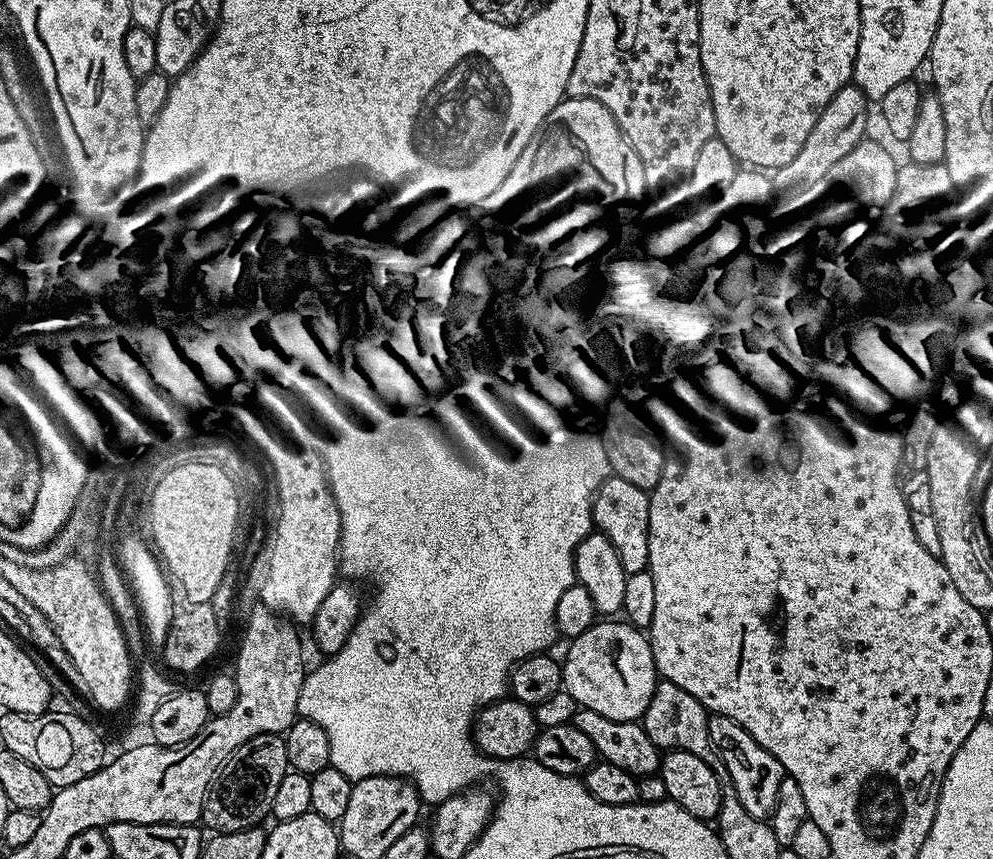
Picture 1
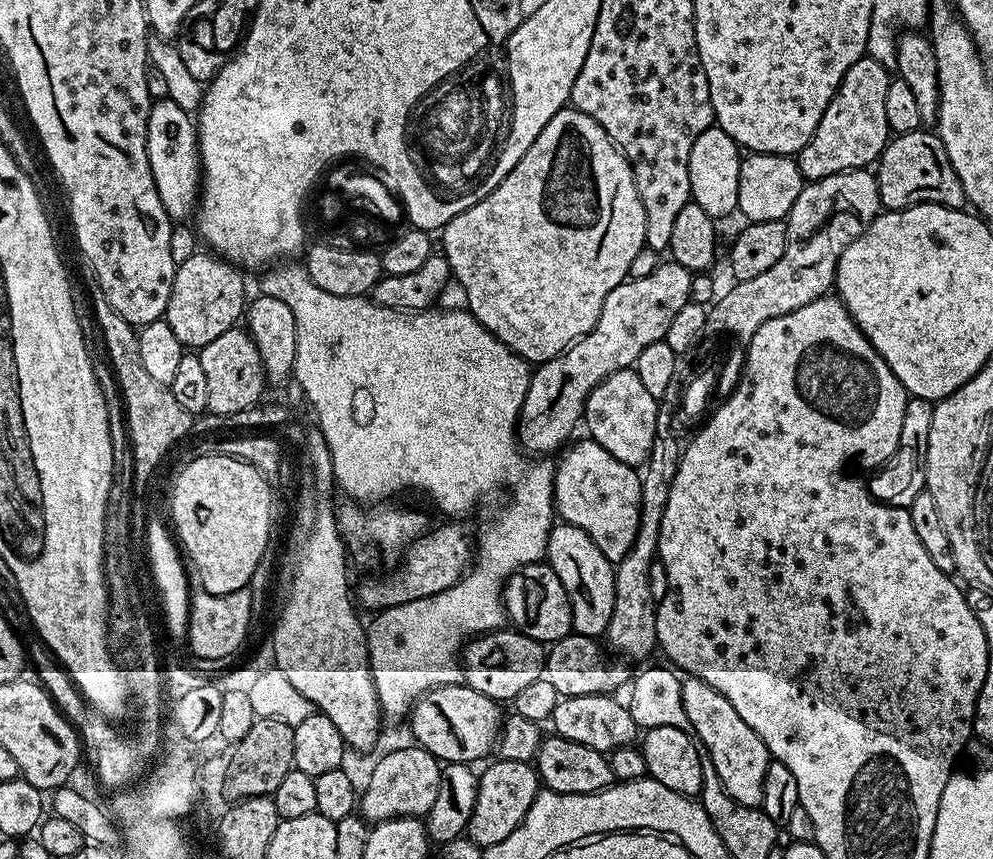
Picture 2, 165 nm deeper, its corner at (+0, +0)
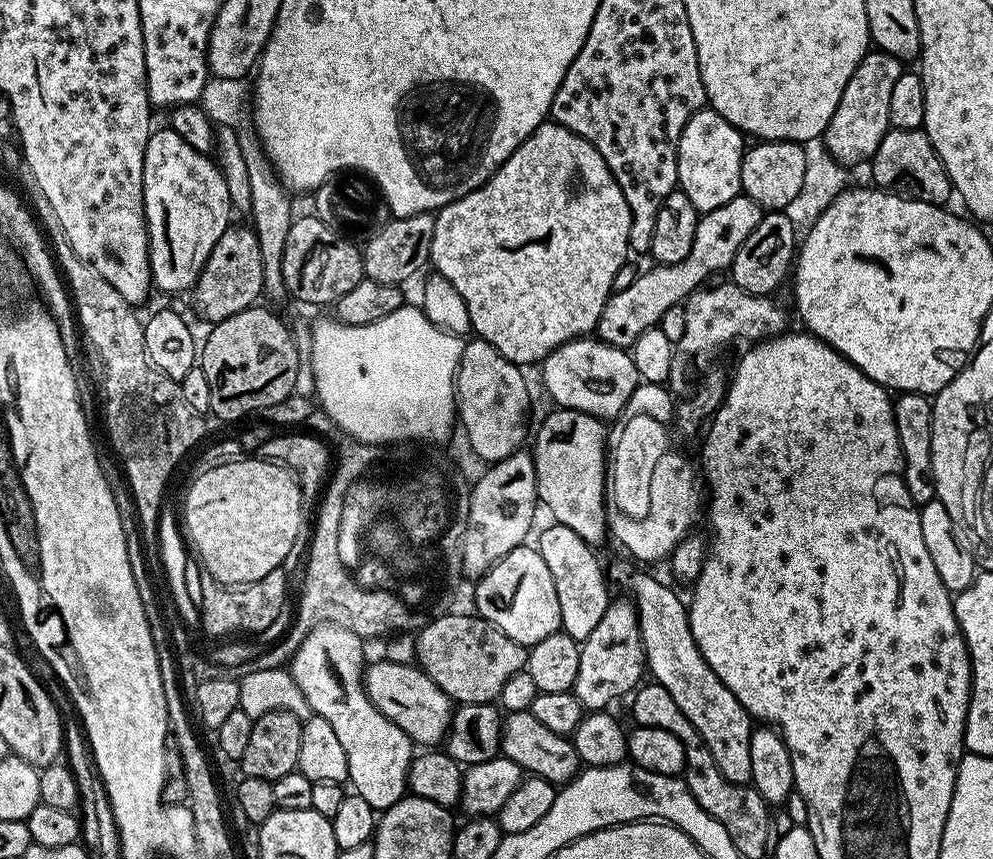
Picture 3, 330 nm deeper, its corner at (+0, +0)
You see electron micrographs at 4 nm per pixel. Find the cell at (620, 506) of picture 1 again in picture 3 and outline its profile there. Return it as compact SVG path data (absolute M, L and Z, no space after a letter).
M557 407L540 424L536 432L536 445L530 448L534 470L536 471L536 494L541 505L548 507L551 519L562 526L570 526L578 538L586 543L599 546L608 531L608 509L604 499L606 487L606 449L609 429L605 421L586 414L582 410Z

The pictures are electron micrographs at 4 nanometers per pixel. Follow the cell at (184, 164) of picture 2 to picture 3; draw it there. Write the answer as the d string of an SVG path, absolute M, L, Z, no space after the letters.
M164 126L157 127L146 142L142 186L153 285L164 292L195 289L210 250L218 246L218 238L230 227L228 219L234 216L226 178L211 155L194 150L186 138Z

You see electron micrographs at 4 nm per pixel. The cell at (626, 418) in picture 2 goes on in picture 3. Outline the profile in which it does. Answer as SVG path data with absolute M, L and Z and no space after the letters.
M599 338L571 340L554 350L539 365L544 388L553 405L582 410L599 420L612 422L630 402L631 395L642 383L631 351L615 348Z

